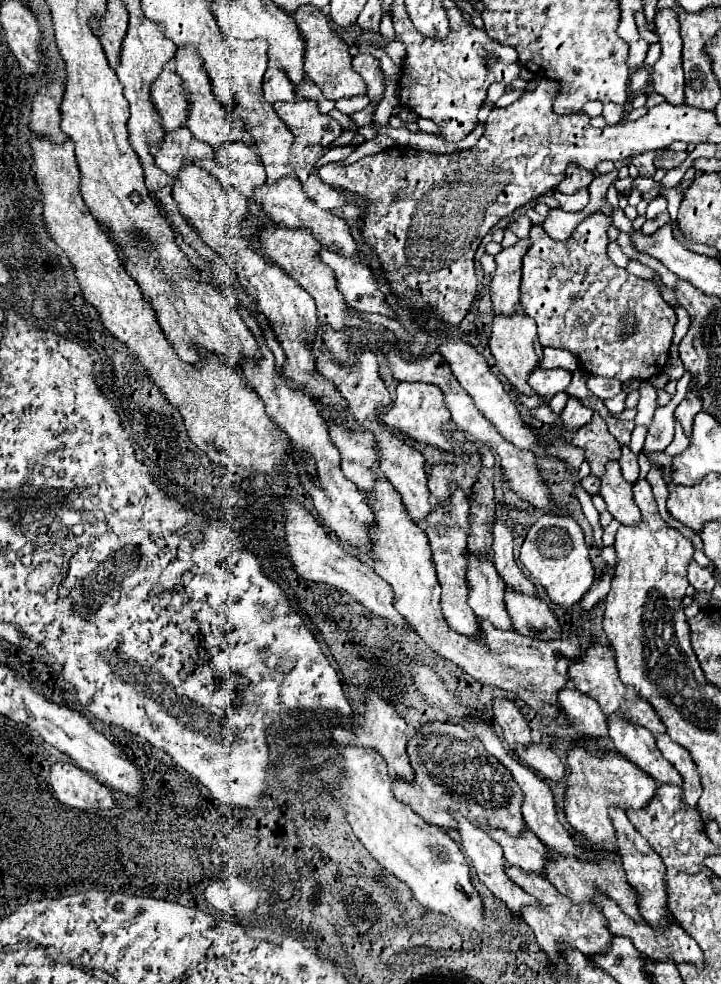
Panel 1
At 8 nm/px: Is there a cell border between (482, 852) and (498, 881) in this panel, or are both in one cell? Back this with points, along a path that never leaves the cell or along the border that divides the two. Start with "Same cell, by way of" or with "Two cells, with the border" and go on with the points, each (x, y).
Same cell, by way of (493, 864)

